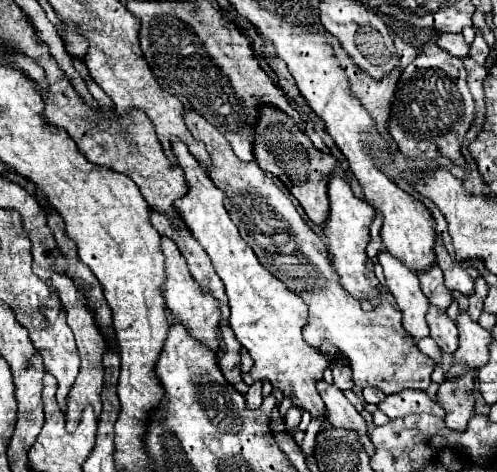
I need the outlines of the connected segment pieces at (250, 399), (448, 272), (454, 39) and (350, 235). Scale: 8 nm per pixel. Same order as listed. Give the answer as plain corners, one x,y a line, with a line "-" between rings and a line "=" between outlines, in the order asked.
254,381
244,397
246,397
246,403
250,409
258,409
262,405
262,383
=
436,237
436,263
440,265
440,269
444,271
444,283
448,289
456,289
464,295
470,295
474,291
474,277
478,275
478,271
474,267
464,267
460,261
452,259
442,243
442,237
=
440,33
438,45
440,45
446,53
450,53
450,55
454,55
454,57
460,57
460,59
464,59
464,57
470,55
470,47
464,43
464,39
462,39
460,33
458,33
458,35
=
332,175
328,181
328,201
330,211
322,227
322,235
326,237
328,243
332,269
338,273
340,285
346,291
350,291
350,295
354,295
356,299
374,299
380,291
378,291
378,279
374,275
374,263
366,255
366,245
370,243
370,223
376,211
366,201
358,199
352,193
350,185
336,175

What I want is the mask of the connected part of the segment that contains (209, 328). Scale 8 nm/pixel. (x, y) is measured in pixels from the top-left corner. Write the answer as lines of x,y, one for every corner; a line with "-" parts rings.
162,235
160,247
162,247
162,253
164,253
164,257
166,257
166,263
164,263
166,281
164,281
164,287
162,287
162,289
164,289
164,299
166,299
168,311
170,311
174,317
178,317
178,319
182,321
182,325
186,325
194,337
198,337
198,339
200,339
202,343
206,343
212,351
216,351
218,345
220,345
218,335
216,335
218,321
220,321
220,307
218,307
218,301
212,297
210,291
204,291
202,285
192,277
186,257
180,253
178,245
176,245
170,237

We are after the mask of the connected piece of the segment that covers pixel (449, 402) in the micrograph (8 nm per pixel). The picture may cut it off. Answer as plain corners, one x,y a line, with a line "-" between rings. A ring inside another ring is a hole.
476,369
466,371
460,377
446,377
438,389
438,403
446,409
446,425
456,431
464,431
470,415
474,413
474,375

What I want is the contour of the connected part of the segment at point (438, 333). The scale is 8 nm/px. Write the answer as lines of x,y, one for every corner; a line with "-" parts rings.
430,305
426,321
430,327
430,337
438,343
438,347
442,351
454,353
458,349
458,331
454,321
448,319
446,311
440,311
436,305

